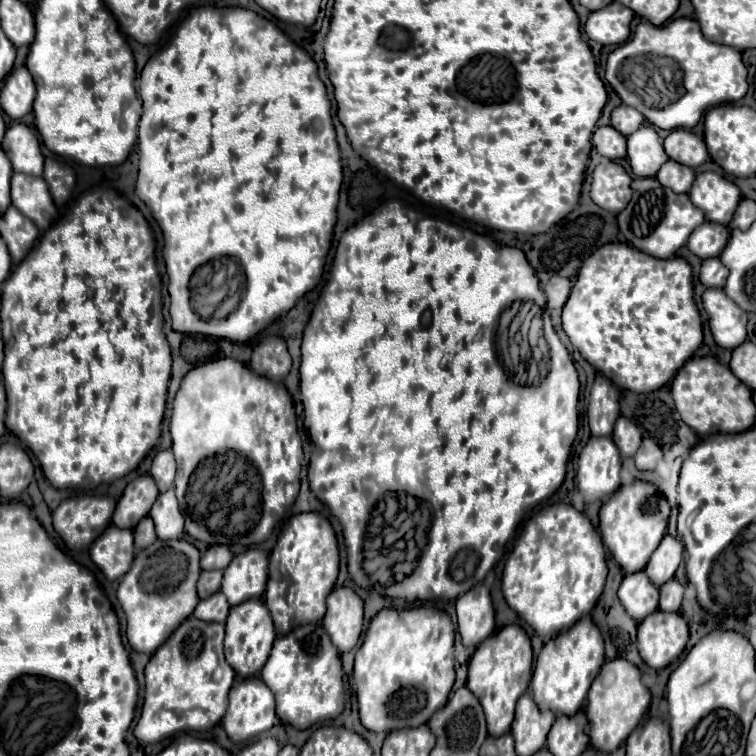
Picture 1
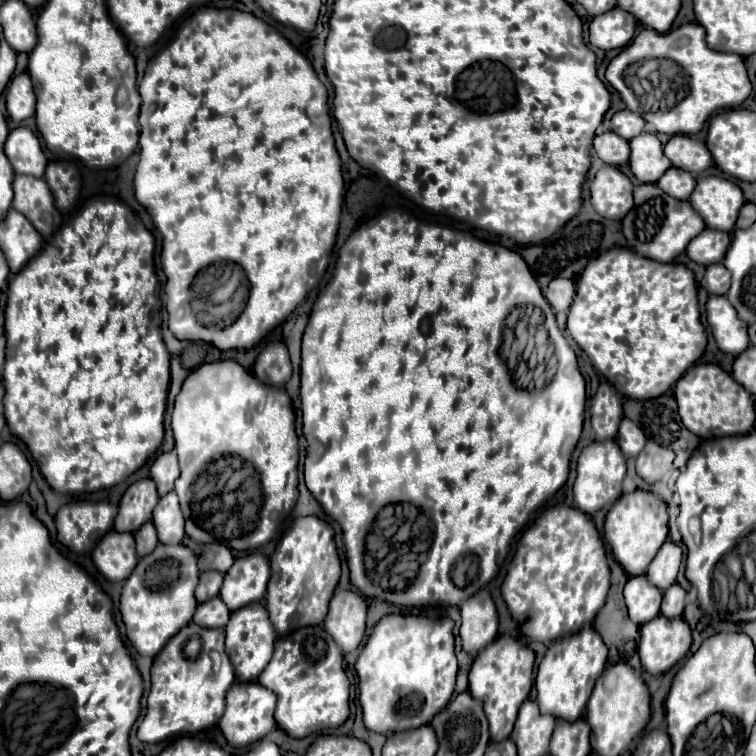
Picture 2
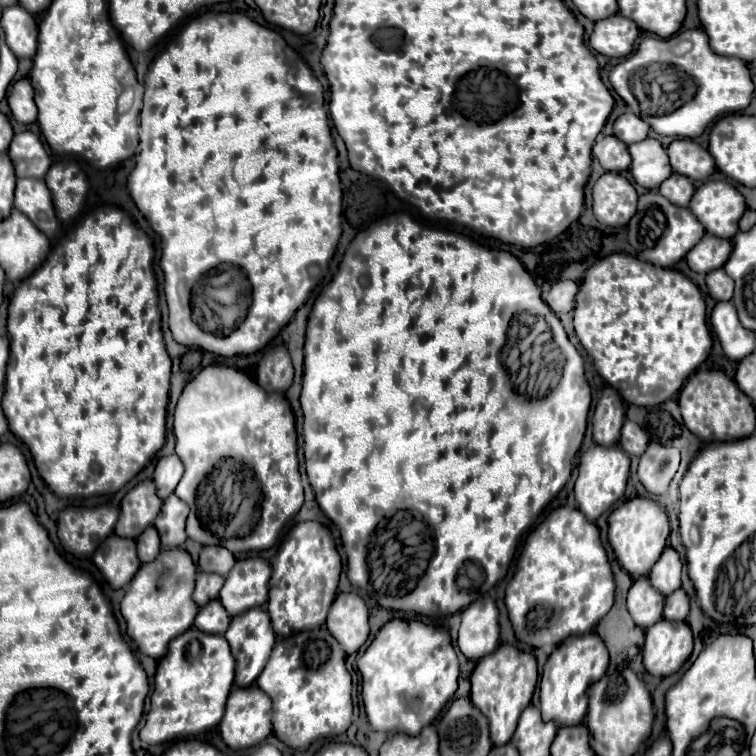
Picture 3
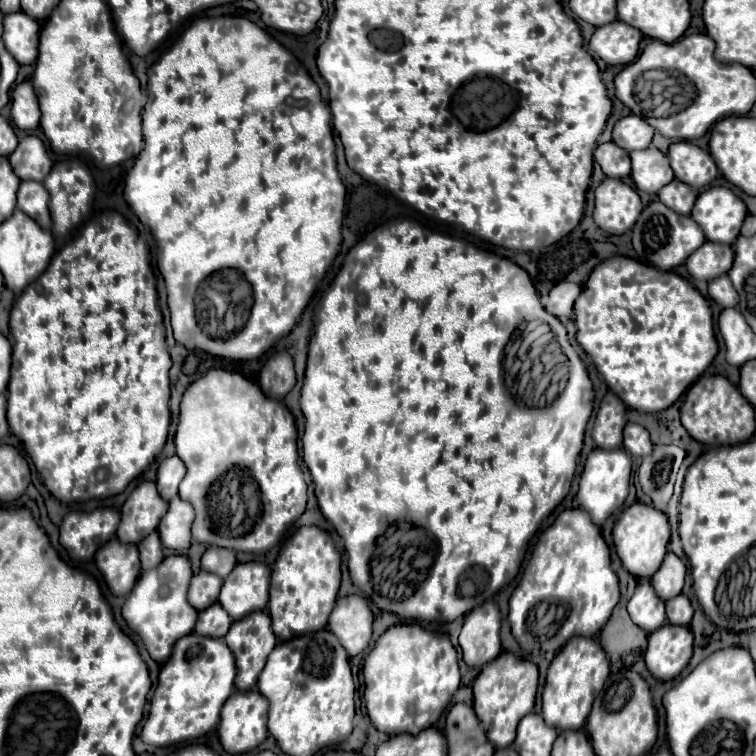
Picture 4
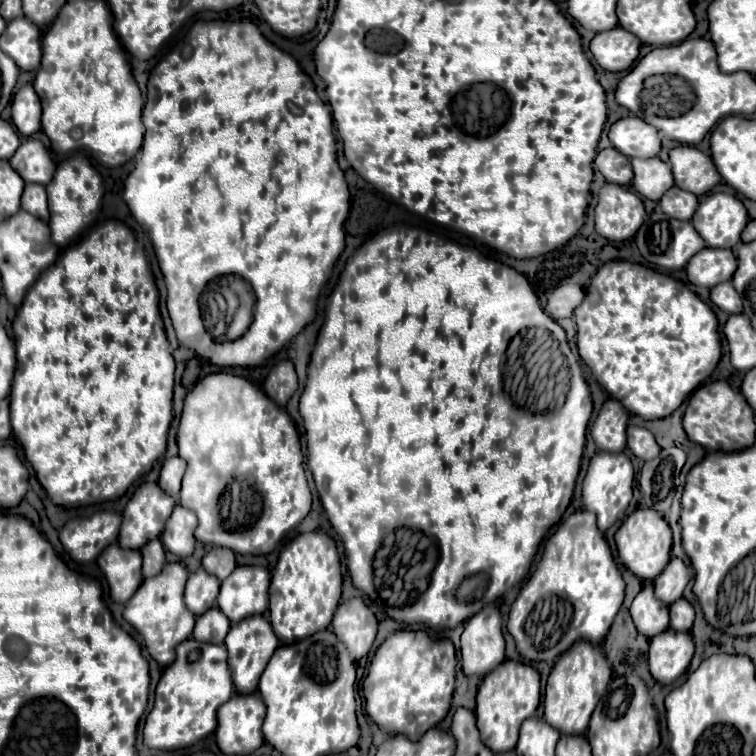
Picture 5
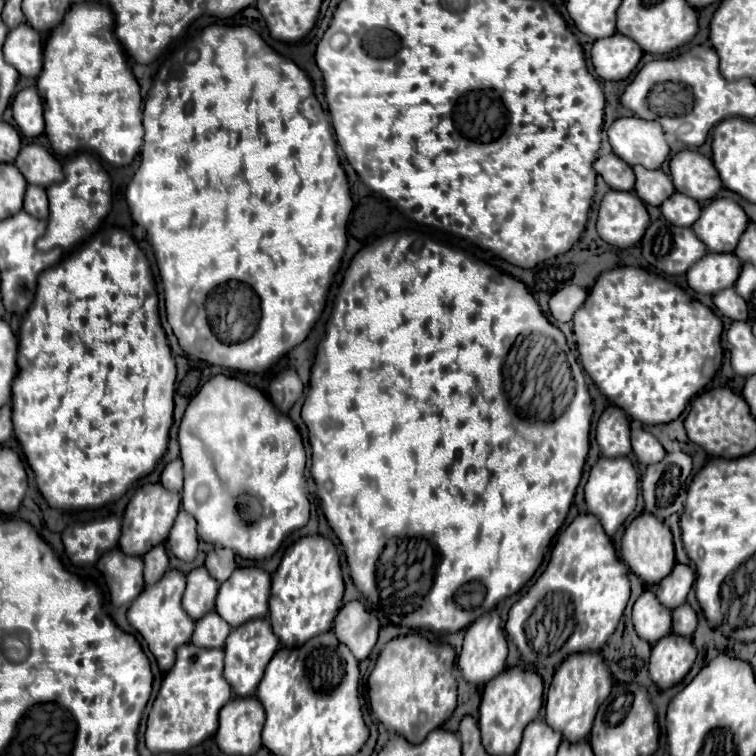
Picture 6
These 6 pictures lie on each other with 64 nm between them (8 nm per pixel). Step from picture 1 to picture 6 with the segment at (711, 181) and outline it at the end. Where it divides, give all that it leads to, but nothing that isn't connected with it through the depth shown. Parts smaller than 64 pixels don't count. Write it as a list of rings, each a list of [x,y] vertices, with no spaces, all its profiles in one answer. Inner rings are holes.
[[[714,198],[712,202],[704,204],[702,216],[692,226],[692,230],[706,244],[708,252],[728,254],[738,246],[746,226],[748,218],[734,200]]]

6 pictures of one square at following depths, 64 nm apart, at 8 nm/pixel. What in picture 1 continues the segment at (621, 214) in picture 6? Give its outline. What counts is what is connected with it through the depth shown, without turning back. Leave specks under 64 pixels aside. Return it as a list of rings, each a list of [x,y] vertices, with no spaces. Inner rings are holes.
[[[606,160],[598,164],[594,170],[590,196],[594,204],[604,208],[606,212],[620,214],[628,206],[628,200],[632,198],[630,182],[632,178],[626,174],[626,170],[620,164]]]

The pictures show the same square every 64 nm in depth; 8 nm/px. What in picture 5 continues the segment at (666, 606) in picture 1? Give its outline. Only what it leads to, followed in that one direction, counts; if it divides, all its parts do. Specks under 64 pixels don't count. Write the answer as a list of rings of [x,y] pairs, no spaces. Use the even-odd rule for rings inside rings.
[[[680,598],[670,606],[670,628],[676,632],[690,632],[694,624],[694,608],[688,600]]]

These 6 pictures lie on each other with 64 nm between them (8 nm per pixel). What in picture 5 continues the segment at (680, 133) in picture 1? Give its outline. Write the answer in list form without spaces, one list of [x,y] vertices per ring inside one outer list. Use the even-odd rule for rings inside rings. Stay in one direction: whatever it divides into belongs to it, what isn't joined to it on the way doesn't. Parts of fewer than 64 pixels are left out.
[[[676,146],[670,150],[670,168],[674,184],[696,196],[708,194],[720,182],[712,158],[694,146]]]

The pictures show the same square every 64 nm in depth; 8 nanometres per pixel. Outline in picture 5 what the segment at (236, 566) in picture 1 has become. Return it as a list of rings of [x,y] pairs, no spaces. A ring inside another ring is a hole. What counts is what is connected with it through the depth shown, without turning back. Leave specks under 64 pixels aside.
[[[238,566],[220,586],[218,608],[228,616],[230,624],[264,614],[268,610],[270,572],[262,566]]]

